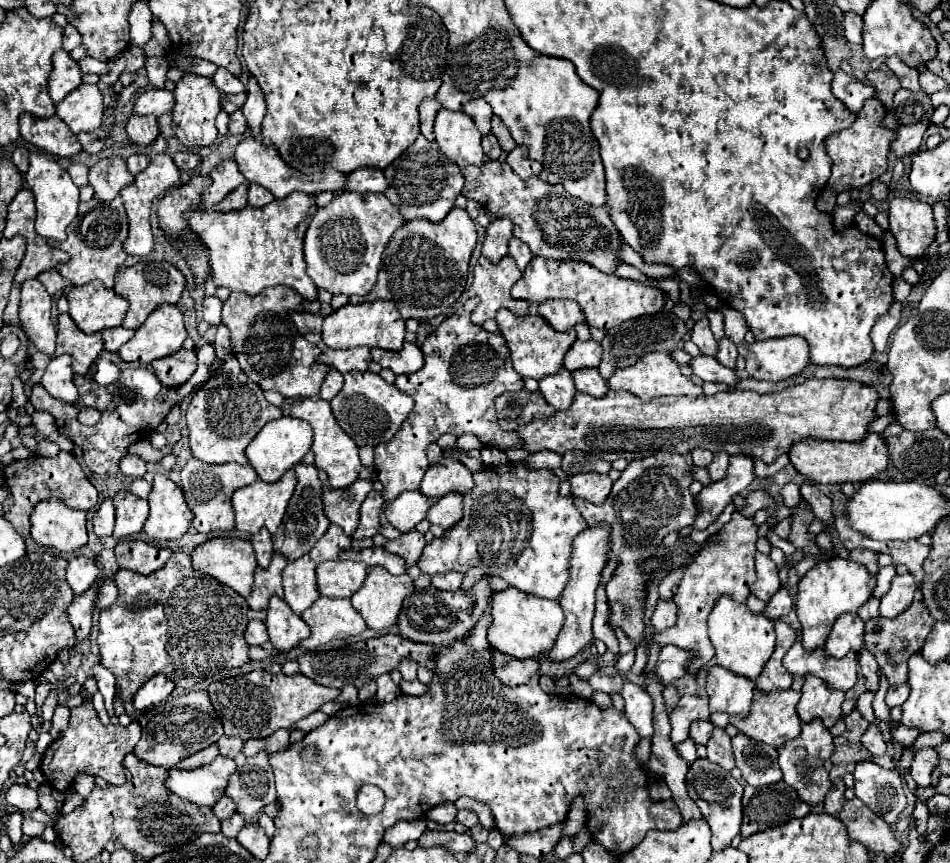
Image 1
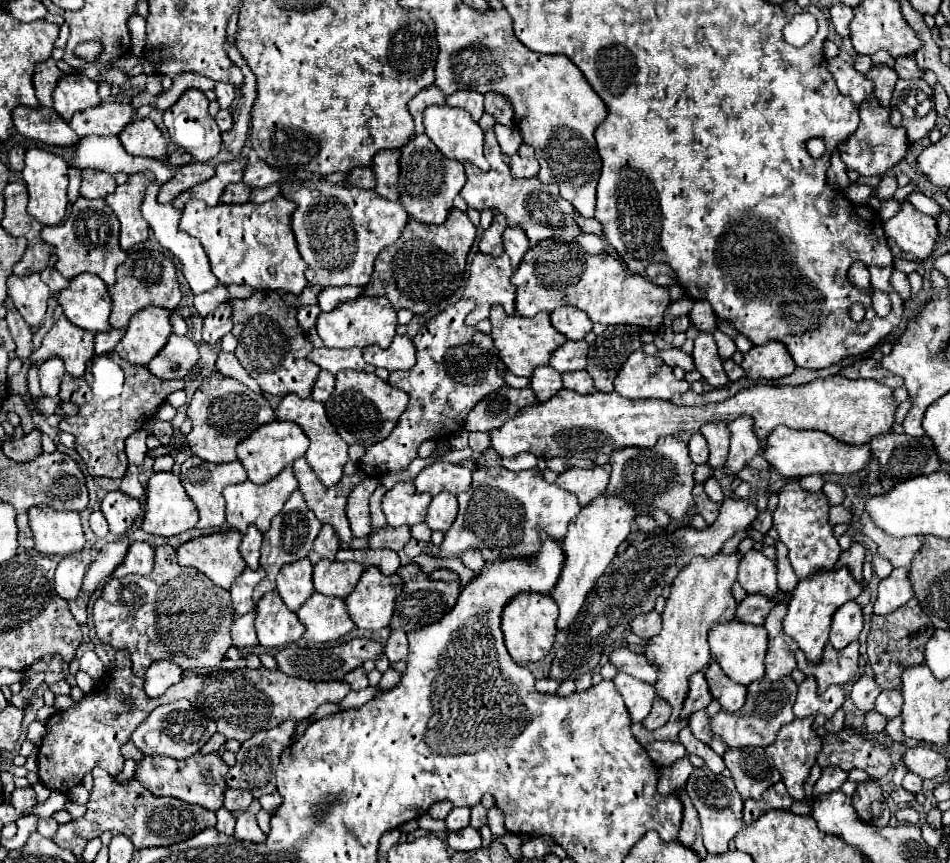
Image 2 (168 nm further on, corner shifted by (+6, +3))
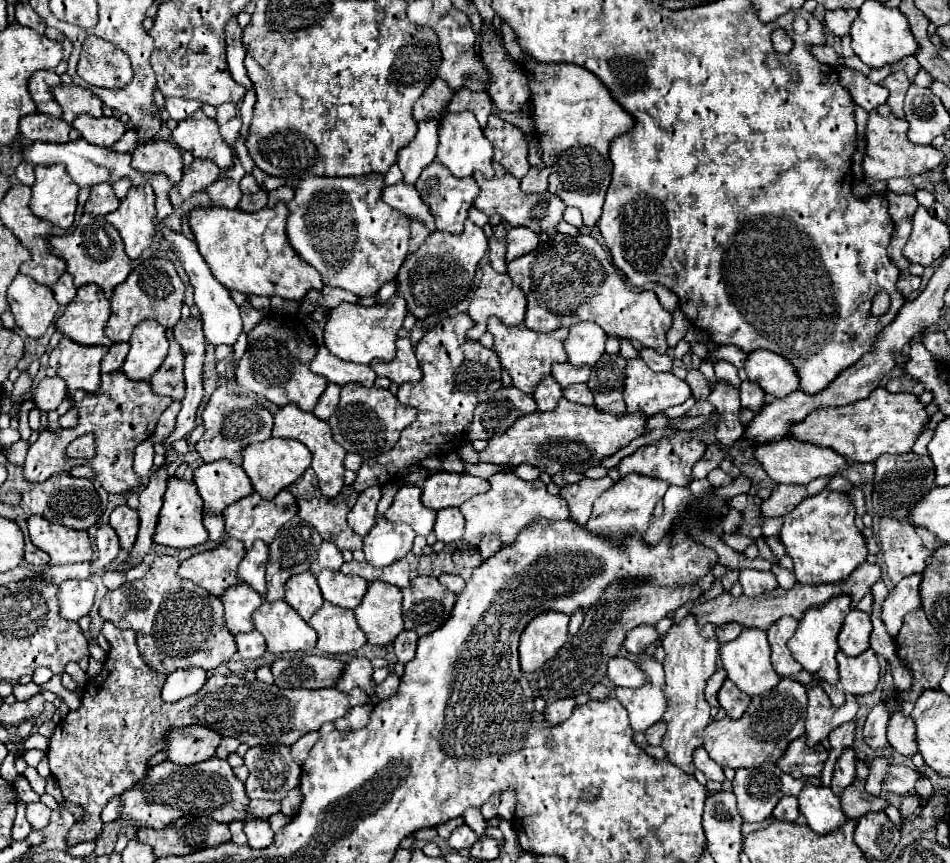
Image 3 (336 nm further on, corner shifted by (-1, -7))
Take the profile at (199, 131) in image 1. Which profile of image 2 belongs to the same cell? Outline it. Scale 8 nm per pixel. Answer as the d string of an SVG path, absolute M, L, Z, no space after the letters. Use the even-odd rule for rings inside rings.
M190 88L178 98L176 104L172 104L164 112L164 126L168 128L172 142L176 146L184 148L186 152L190 152L198 162L208 162L210 158L214 158L220 150L220 144L222 144L220 130L218 130L214 118L208 114L208 104L210 104L210 100L204 96L202 90Z

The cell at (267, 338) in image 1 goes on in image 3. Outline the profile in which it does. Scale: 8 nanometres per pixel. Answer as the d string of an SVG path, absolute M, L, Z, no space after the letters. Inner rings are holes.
M273 314L255 326L249 334L247 350L243 358L235 366L235 380L247 392L255 392L265 396L277 406L285 406L289 402L297 404L305 412L313 412L319 396L327 388L327 380L309 372L309 364L317 352L317 346L305 326L305 322L297 316L279 316Z

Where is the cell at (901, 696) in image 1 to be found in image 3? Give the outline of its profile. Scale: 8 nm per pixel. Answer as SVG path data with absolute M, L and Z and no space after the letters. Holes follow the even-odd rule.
M895 712L889 720L889 742L903 756L913 756L919 752L915 740L915 724L911 718L903 716L903 712Z

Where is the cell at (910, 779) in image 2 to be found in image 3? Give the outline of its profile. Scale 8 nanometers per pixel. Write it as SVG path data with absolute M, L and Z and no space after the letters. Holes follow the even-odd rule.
M905 796L903 798L903 802L901 802L901 806L899 806L899 810L901 810L901 822L905 822L905 818L909 816L909 814L913 814L915 810L919 808L919 800L915 798L915 796Z

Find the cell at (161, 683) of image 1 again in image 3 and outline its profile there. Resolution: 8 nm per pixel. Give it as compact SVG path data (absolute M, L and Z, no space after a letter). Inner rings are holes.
M191 668L191 670L175 670L167 676L167 682L163 686L163 700L165 702L177 702L185 696L191 696L203 688L207 682L207 672L203 668Z

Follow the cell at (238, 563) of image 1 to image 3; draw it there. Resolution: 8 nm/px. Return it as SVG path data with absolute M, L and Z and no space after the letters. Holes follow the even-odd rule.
M227 538L221 546L183 560L177 576L195 582L213 596L221 596L225 588L239 584L237 566L243 556L245 546L235 538Z

